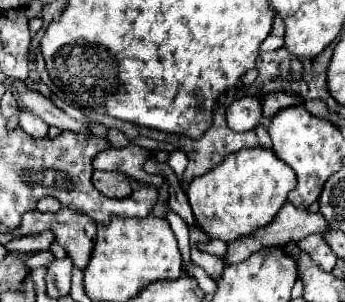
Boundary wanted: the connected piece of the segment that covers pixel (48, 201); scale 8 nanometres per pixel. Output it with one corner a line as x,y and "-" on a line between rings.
45,196
37,204
37,210
39,212
57,212
59,208
61,208
61,202
57,198
53,198
53,196

